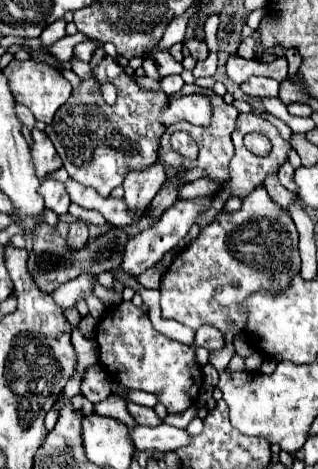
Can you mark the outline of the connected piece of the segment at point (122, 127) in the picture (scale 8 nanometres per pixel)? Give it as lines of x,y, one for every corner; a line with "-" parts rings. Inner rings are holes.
102,47
94,53
92,77
82,79
72,91
70,99
56,111
56,119
46,127
46,135
54,143
58,155
64,161
64,169
74,181
94,187
100,195
110,195
114,187
122,185
124,175
132,169
146,169
158,161
160,137
164,131
182,119
194,119
196,125
208,127
212,117
210,99
200,93
172,99
166,105
164,91
152,91
140,87
116,61
106,55
-
112,83
116,87
118,99
110,107
102,99
100,87
-
122,149
122,151
118,151

